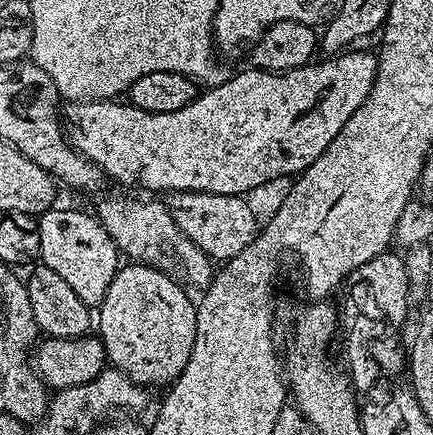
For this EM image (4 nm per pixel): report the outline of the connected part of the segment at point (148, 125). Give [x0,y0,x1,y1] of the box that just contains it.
[60,49,378,196]

